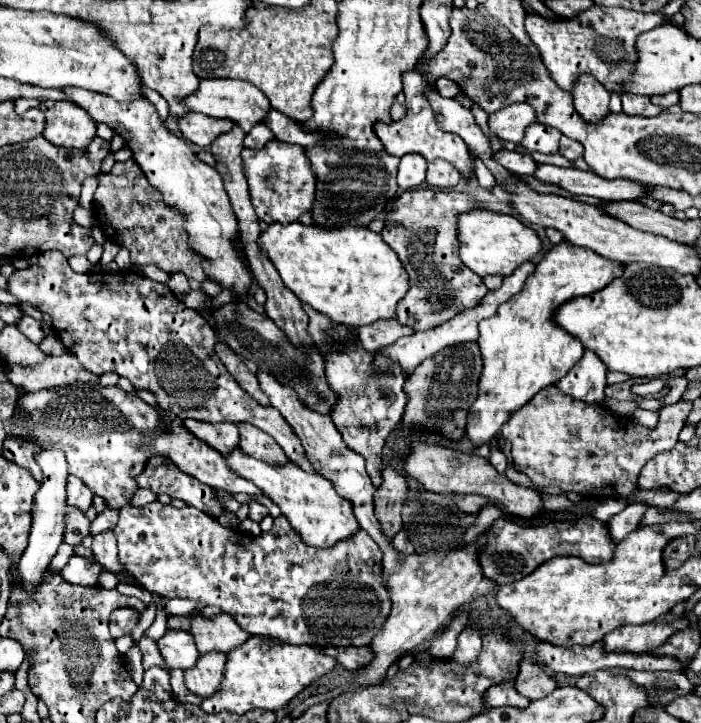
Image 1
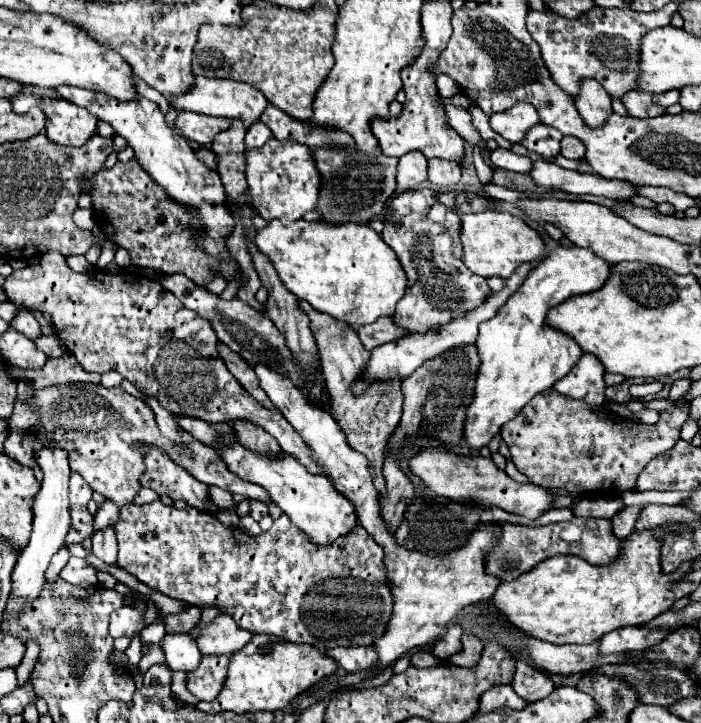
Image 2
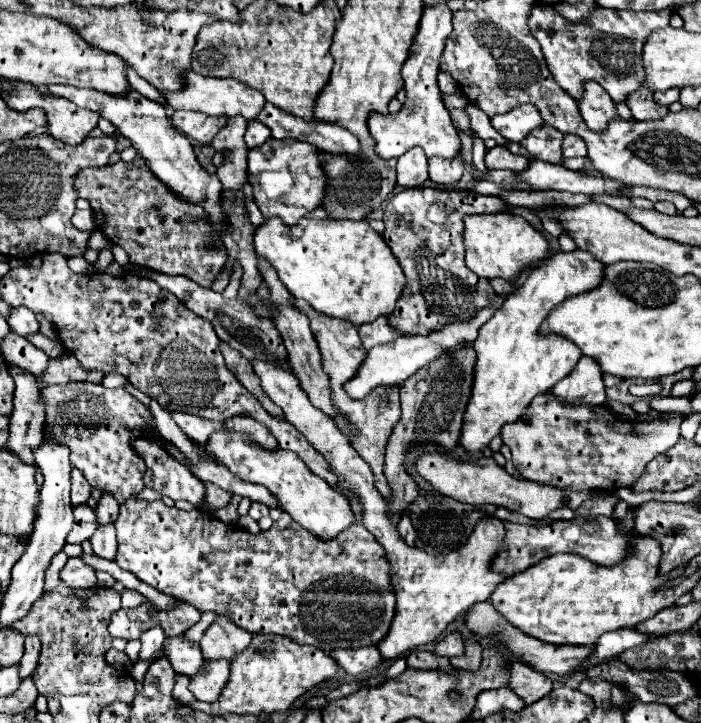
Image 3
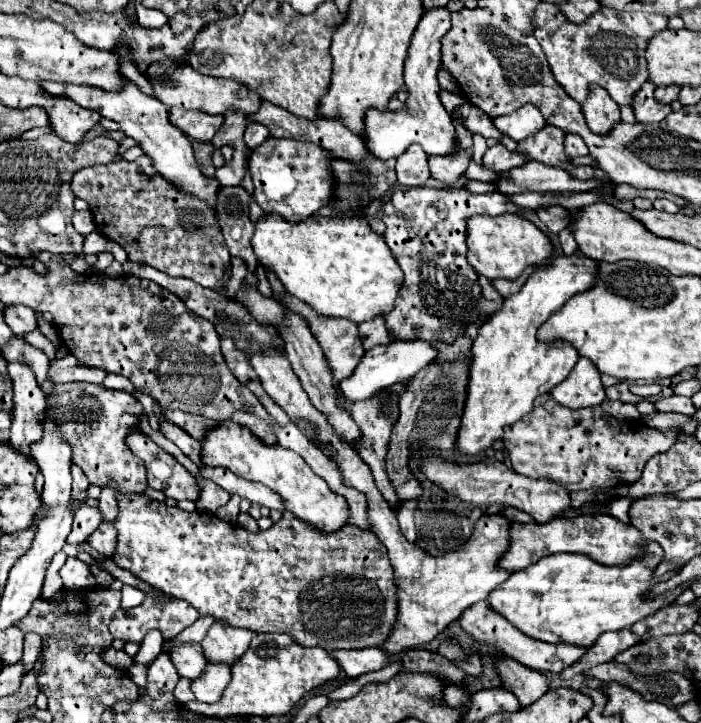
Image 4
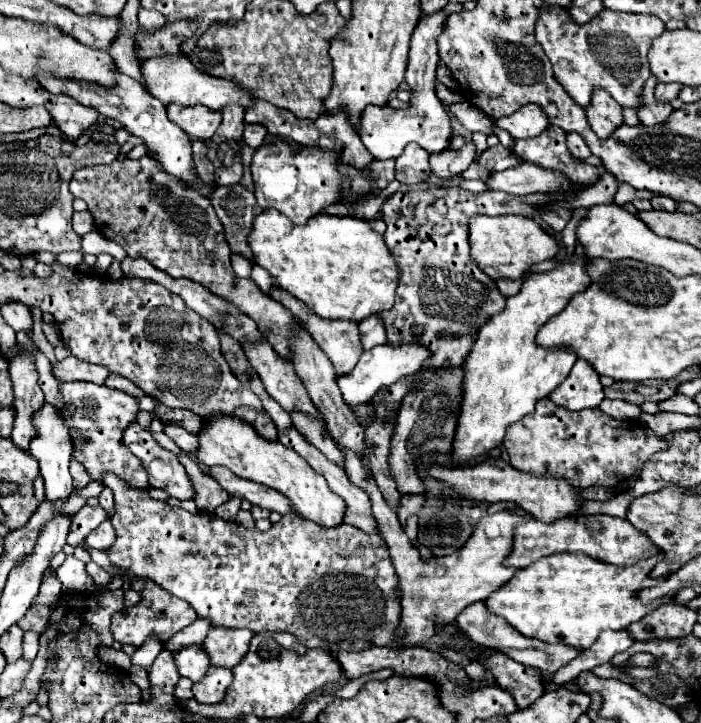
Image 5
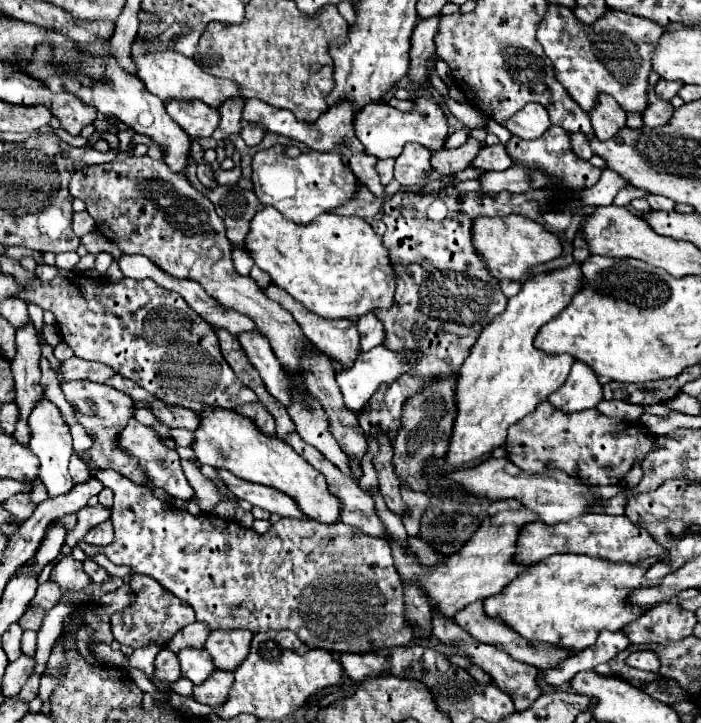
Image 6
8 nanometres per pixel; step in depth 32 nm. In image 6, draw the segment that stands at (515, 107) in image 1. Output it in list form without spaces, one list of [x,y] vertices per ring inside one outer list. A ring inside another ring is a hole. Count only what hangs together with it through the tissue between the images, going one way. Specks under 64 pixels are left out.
[[[526,104],[520,112],[516,112],[516,116],[512,116],[512,120],[506,120],[502,126],[508,128],[512,136],[532,140],[550,128],[550,120],[548,112],[540,104]]]

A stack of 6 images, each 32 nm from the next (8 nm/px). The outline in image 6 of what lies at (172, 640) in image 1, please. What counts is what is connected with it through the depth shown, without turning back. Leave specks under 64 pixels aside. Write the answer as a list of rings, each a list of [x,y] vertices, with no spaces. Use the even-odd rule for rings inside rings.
[[[196,648],[180,650],[178,662],[180,662],[182,676],[192,680],[194,684],[202,684],[214,670],[212,656],[208,656],[208,652],[204,652],[204,650],[196,650]]]

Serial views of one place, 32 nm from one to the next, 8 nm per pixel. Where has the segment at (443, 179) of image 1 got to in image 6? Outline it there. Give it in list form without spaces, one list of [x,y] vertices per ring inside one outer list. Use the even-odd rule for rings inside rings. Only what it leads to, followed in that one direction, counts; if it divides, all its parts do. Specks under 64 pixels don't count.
[[[468,138],[464,146],[456,148],[456,150],[440,150],[434,152],[430,158],[432,168],[440,174],[440,176],[454,176],[460,170],[466,170],[470,166],[470,162],[476,158],[478,152],[478,142],[474,138]]]

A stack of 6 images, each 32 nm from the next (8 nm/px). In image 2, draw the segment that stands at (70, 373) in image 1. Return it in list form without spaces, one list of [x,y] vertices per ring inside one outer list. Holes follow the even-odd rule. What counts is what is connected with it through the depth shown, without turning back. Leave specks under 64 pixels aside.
[[[64,352],[60,358],[48,358],[40,370],[22,370],[8,366],[8,374],[12,380],[16,380],[16,376],[28,376],[28,380],[32,380],[32,388],[36,390],[74,382],[100,382],[100,374],[84,372],[84,368],[80,368],[78,360],[70,352]]]

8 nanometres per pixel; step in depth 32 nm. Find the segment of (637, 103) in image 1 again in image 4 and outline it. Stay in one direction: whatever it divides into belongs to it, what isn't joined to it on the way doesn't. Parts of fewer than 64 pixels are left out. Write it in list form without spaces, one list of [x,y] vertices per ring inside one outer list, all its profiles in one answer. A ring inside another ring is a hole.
[[[652,82],[642,84],[640,92],[632,98],[632,110],[638,122],[662,122],[672,110],[666,104],[654,100],[654,86]]]

